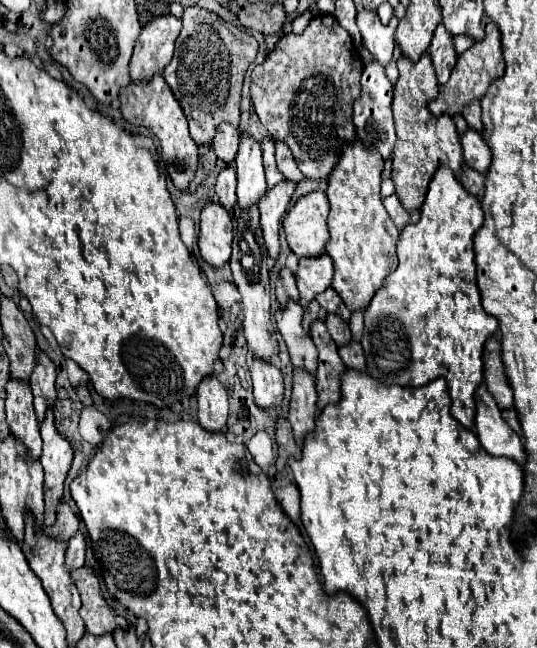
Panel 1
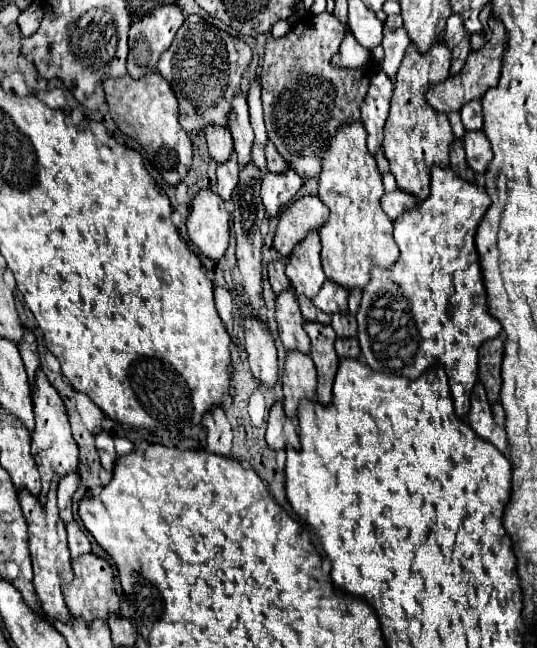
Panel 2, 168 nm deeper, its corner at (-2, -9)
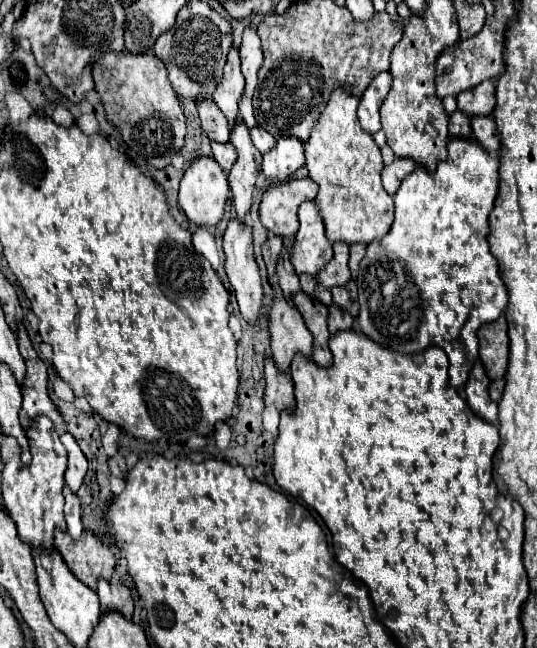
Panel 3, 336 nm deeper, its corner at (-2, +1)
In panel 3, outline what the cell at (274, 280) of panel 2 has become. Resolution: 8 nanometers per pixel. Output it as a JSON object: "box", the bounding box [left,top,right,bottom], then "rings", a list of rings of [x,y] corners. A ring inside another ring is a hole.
{"box":[263,235,283,275],"rings":[[[271,235],[263,245],[263,259],[267,263],[267,273],[269,275],[275,273],[275,265],[277,265],[281,249],[283,249],[283,241],[281,241],[281,237],[275,237],[275,235]]]}

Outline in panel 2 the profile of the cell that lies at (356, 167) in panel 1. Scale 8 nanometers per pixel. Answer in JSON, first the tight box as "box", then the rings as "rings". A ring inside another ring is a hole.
{"box":[319,123,399,287],"rings":[[[351,123],[337,129],[337,135],[329,141],[327,153],[323,153],[323,165],[319,173],[319,199],[329,207],[329,219],[319,227],[321,237],[321,261],[327,279],[341,283],[343,287],[365,287],[369,283],[369,271],[373,265],[391,267],[397,261],[399,249],[393,239],[393,221],[381,209],[383,183],[375,157],[365,145],[365,127]]]}

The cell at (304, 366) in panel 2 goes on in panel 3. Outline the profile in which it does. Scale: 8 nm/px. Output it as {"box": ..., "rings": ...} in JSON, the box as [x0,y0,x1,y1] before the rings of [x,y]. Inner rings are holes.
{"box":[269,289,313,373],"rings":[[[277,289],[275,305],[269,311],[269,331],[271,331],[271,351],[273,361],[279,371],[289,373],[291,361],[297,353],[311,357],[313,337],[305,327],[297,309],[289,307]]]}

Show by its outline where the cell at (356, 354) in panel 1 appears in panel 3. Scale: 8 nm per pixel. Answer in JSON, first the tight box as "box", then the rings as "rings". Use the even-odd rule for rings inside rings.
{"box":[329,305,353,335],"rings":[[[335,305],[329,307],[329,331],[331,335],[339,333],[339,331],[351,331],[353,329],[353,317],[349,317],[349,313],[341,313]]]}

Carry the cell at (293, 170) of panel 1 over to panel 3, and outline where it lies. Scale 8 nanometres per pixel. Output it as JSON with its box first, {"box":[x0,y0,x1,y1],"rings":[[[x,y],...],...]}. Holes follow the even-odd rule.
{"box":[251,127,277,153],"rings":[[[263,127],[251,129],[251,139],[253,139],[255,147],[257,147],[261,153],[271,151],[271,149],[275,147],[275,143],[277,143],[277,139],[275,139],[271,133],[267,133]]]}

